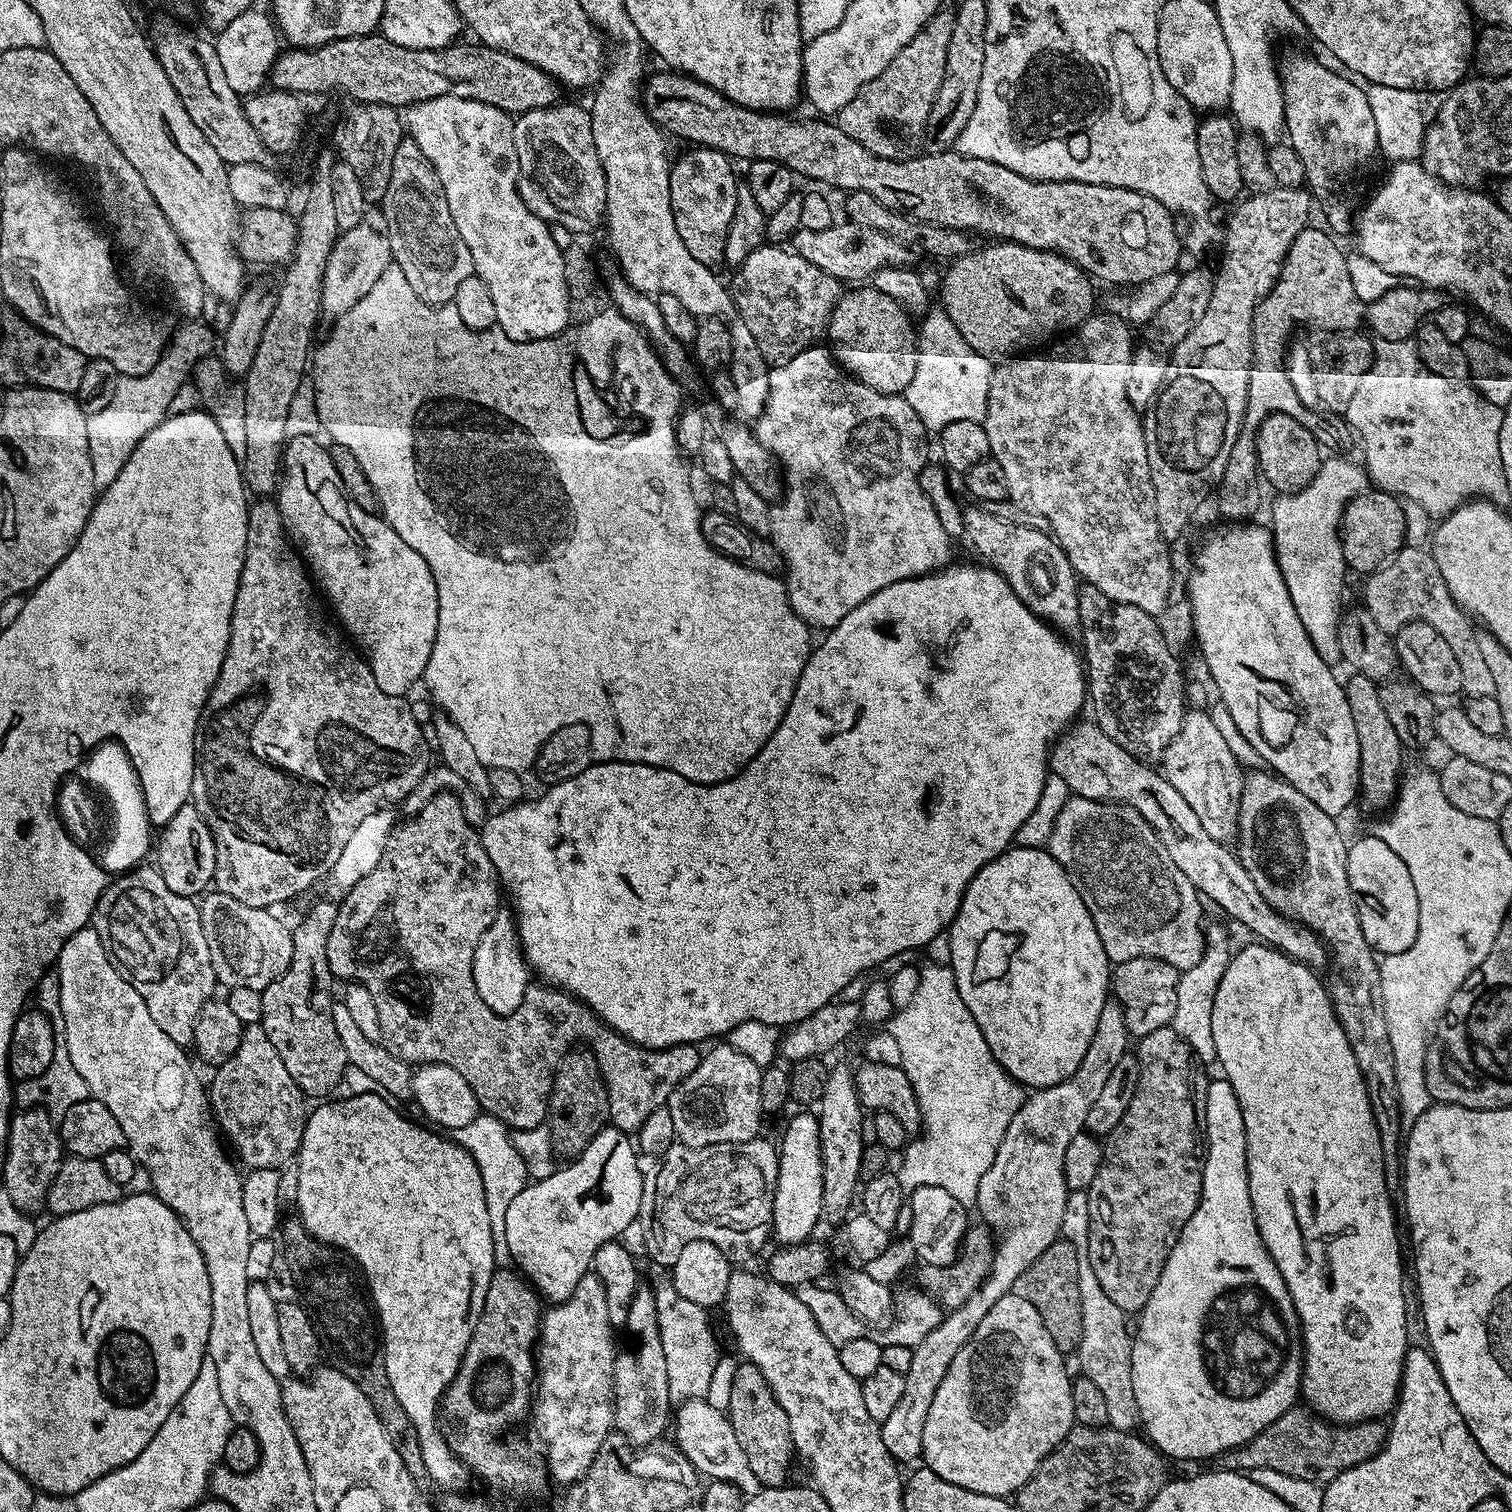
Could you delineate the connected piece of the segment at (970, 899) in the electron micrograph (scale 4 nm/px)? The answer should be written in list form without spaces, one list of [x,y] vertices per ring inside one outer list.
[[[1009,847],[998,858],[994,858],[966,886],[962,902],[956,911],[956,917],[948,928],[950,934],[951,953],[953,960],[951,968],[957,980],[957,988],[963,1002],[969,1007],[974,1022],[981,1028],[989,1043],[994,1058],[1003,1066],[1013,1080],[1029,1089],[1049,1088],[1074,1074],[1086,1058],[1086,1050],[1094,1038],[1094,1030],[1098,1026],[1098,1014],[1102,1014],[1102,1006],[1110,998],[1110,961],[1106,950],[1102,950],[1102,938],[1098,938],[1098,930],[1094,926],[1094,918],[1082,902],[1080,891],[1068,877],[1068,872],[1044,848]]]

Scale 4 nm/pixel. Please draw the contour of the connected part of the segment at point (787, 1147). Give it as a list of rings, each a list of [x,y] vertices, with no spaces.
[[[800,1110],[788,1122],[779,1147],[779,1176],[775,1188],[773,1235],[781,1245],[809,1239],[824,1210],[824,1167],[821,1158],[820,1119],[810,1110]]]

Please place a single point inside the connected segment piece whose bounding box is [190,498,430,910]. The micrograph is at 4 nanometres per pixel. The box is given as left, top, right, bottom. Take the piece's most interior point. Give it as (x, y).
(296, 745)

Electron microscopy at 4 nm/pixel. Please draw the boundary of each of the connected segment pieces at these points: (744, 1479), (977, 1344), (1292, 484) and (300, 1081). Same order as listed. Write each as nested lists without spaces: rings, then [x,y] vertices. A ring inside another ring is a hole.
[[[690,1399],[683,1401],[674,1414],[674,1432],[676,1428],[677,1449],[684,1453],[691,1465],[707,1479],[728,1483],[739,1489],[746,1498],[761,1493],[763,1484],[755,1477],[754,1470],[739,1445],[734,1433],[733,1424],[725,1413],[710,1406],[705,1399]]]
[[[1009,1294],[998,1298],[998,1302],[994,1302],[994,1306],[990,1306],[990,1314],[986,1314],[986,1318],[982,1318],[982,1322],[978,1322],[978,1330],[974,1330],[970,1342],[966,1342],[966,1346],[962,1346],[962,1350],[958,1350],[958,1354],[954,1354],[954,1362],[950,1362],[950,1370],[946,1370],[946,1378],[942,1378],[942,1386],[938,1386],[937,1392],[934,1393],[930,1414],[926,1414],[926,1427],[922,1430],[923,1463],[934,1474],[938,1474],[938,1478],[942,1478],[954,1486],[962,1486],[971,1492],[1001,1498],[1008,1498],[1019,1492],[1020,1487],[1032,1478],[1040,1463],[1064,1441],[1066,1434],[1076,1423],[1074,1402],[1070,1398],[1072,1380],[1066,1376],[1066,1369],[1063,1365],[1064,1355],[1065,1353],[1058,1350],[1058,1346],[1054,1346],[1054,1338],[1050,1338],[1050,1334],[1046,1334],[1046,1326],[1042,1326],[1042,1318],[1038,1314],[1038,1310],[1034,1310],[1034,1306],[1028,1301],[1027,1296]]]
[[[1272,412],[1262,422],[1256,432],[1256,457],[1260,463],[1260,474],[1265,485],[1273,488],[1273,493],[1292,496],[1298,490],[1310,486],[1320,473],[1322,449],[1320,443],[1290,414]]]
[[[335,899],[316,900],[309,906],[308,913],[292,928],[290,966],[260,994],[262,1018],[259,1024],[266,1030],[266,1038],[274,1042],[278,1058],[286,1062],[290,1078],[294,1078],[296,1085],[308,1098],[324,1098],[332,1094],[327,1092],[339,1086],[344,1071],[350,1068],[342,1038],[338,1038],[338,1030],[334,1030],[334,977],[328,961],[328,939],[330,930],[334,930],[339,909],[340,905]]]

